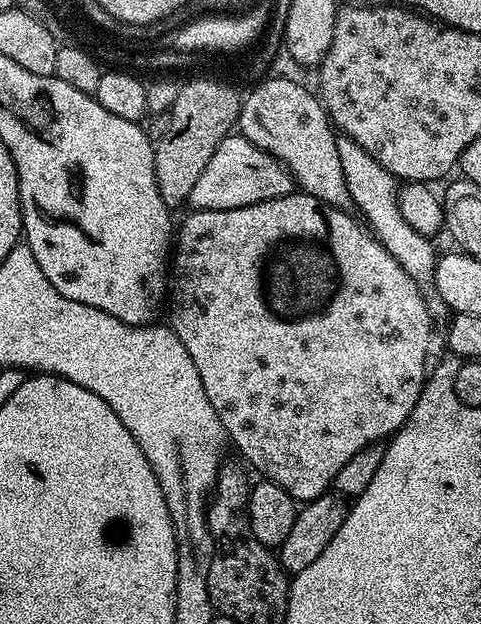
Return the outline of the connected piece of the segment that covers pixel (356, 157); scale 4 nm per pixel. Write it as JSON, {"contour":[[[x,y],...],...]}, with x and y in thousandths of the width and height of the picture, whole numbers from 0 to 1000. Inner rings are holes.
{"contour":[[[715,218],[703,220],[701,236],[705,237],[705,258],[713,263],[713,282],[721,288],[726,319],[736,332],[742,329],[744,333],[751,335],[753,343],[761,349],[757,349],[757,354],[763,357],[765,367],[771,370],[775,380],[790,385],[796,397],[805,397],[813,404],[813,410],[821,410],[821,417],[830,417],[830,423],[838,433],[854,442],[854,449],[863,449],[869,455],[898,454],[900,438],[909,428],[913,401],[900,396],[902,383],[894,380],[894,377],[873,375],[873,372],[842,351],[840,343],[834,341],[827,287],[819,285],[813,276],[805,276],[805,269],[796,269],[796,263],[788,263],[788,256],[771,252],[738,224]]]}

